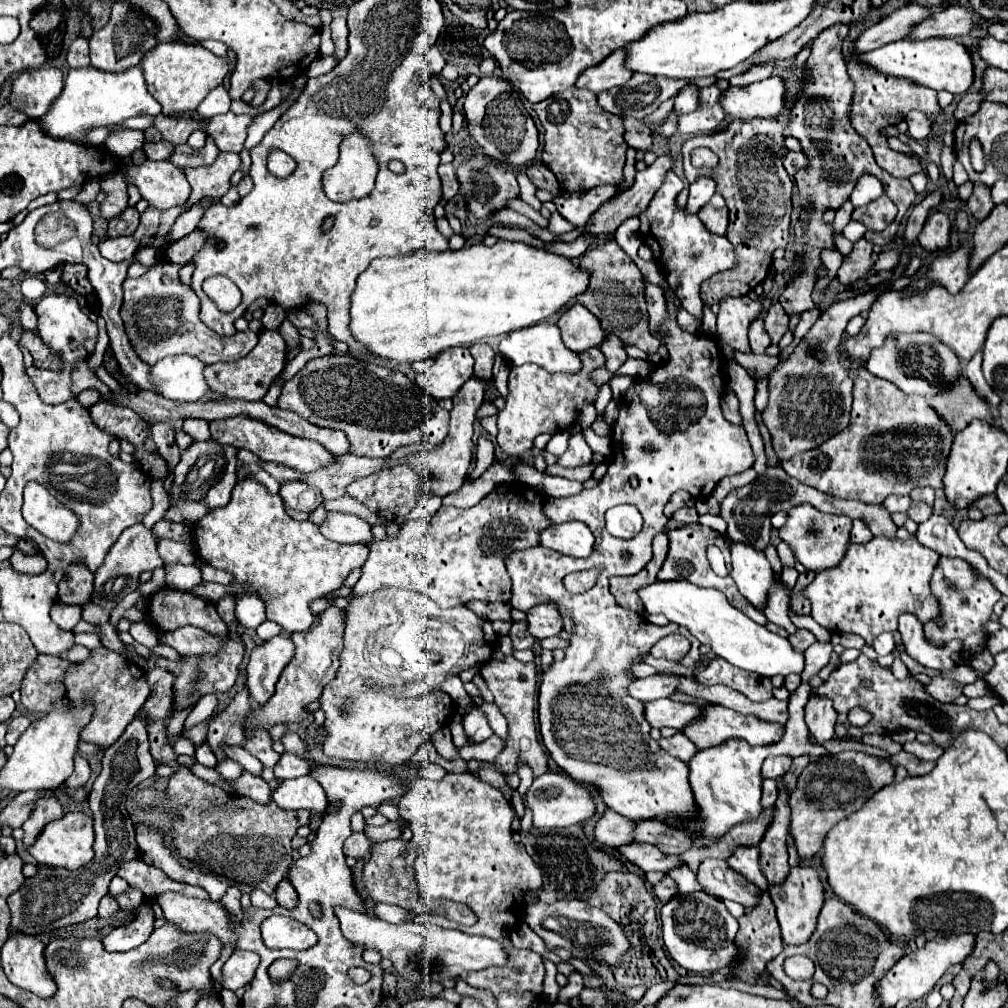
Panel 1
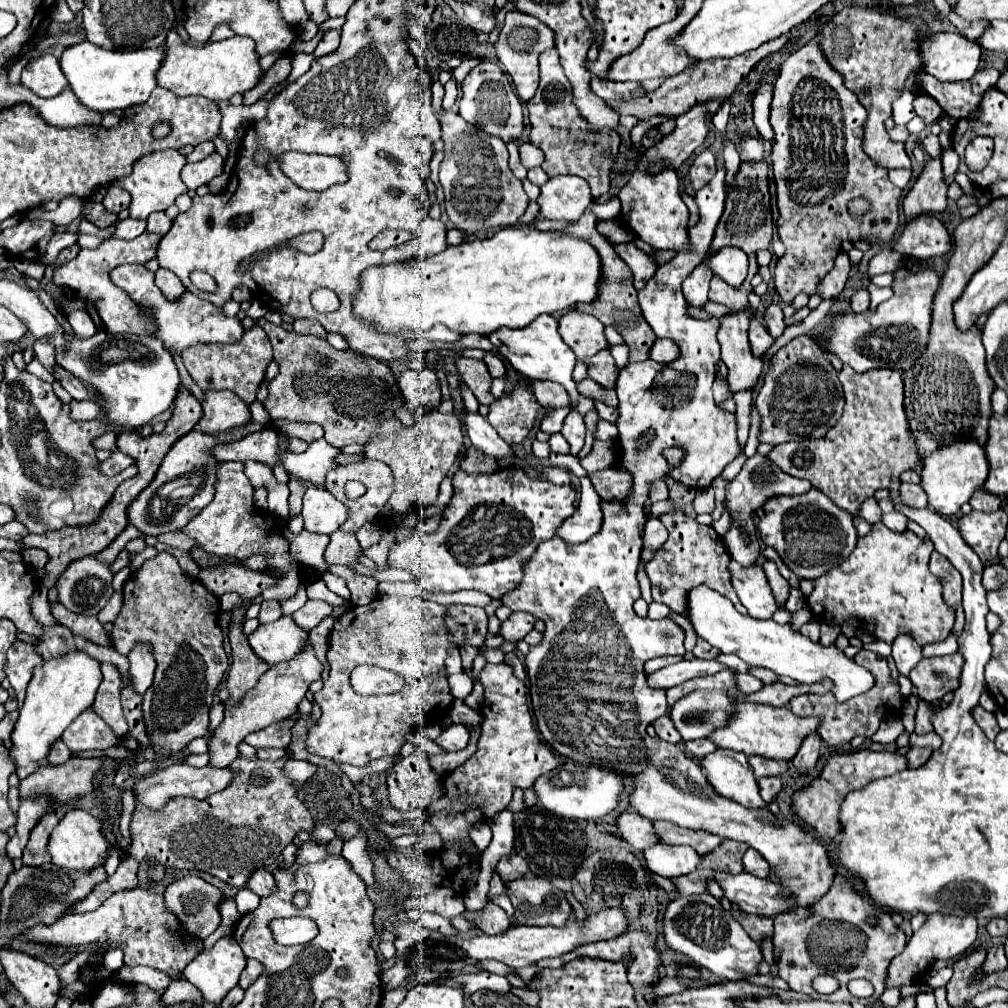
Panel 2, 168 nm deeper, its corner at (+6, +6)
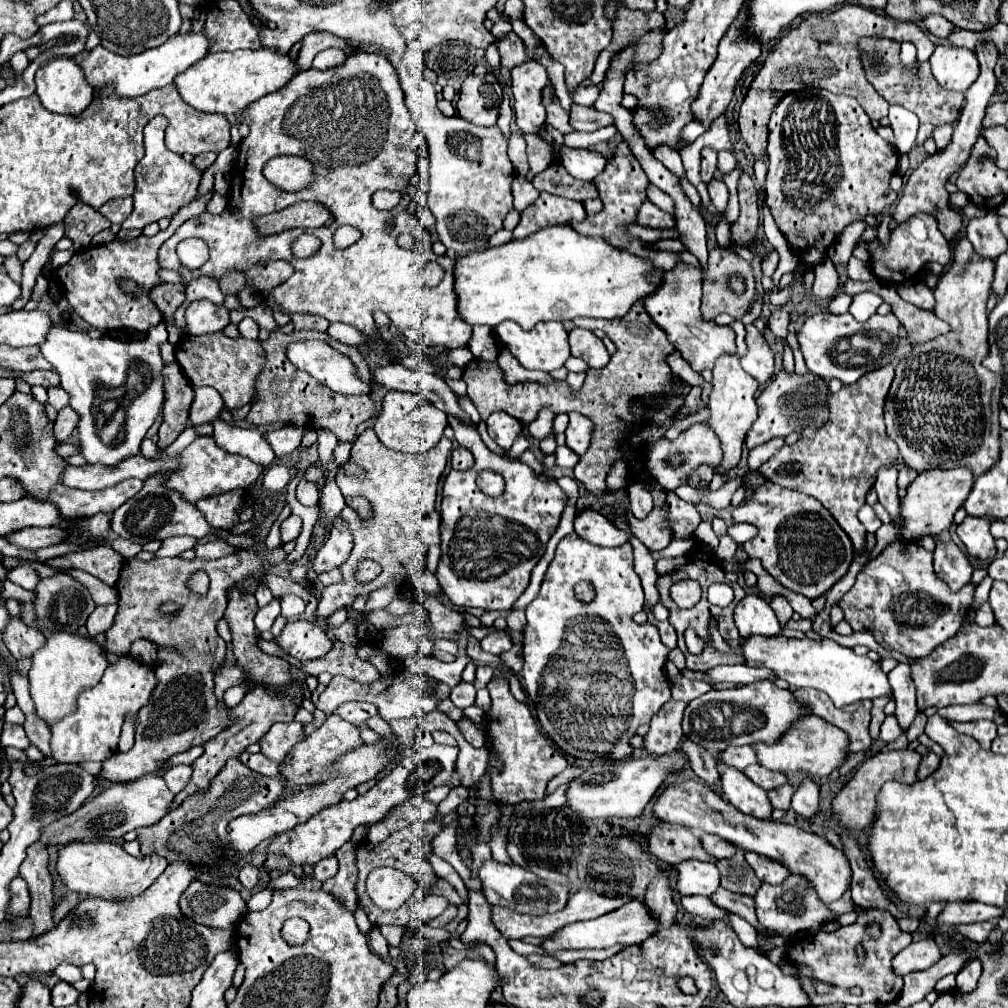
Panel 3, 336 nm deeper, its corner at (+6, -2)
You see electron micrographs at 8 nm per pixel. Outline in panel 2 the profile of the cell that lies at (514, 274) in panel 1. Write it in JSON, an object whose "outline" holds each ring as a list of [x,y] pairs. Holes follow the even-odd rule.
{"outline":[[[511,226],[511,228],[499,230],[491,238],[483,238],[483,240],[473,238],[473,240],[461,242],[457,246],[447,246],[445,252],[435,254],[435,256],[429,256],[427,260],[415,260],[415,262],[409,262],[409,264],[389,264],[389,266],[379,266],[379,268],[367,268],[361,274],[361,288],[359,288],[357,296],[355,296],[353,312],[359,318],[371,322],[379,332],[391,332],[391,334],[395,334],[399,330],[429,330],[433,324],[445,324],[447,328],[451,328],[453,332],[459,332],[459,334],[471,334],[471,332],[475,332],[475,334],[487,336],[487,334],[495,332],[501,326],[507,326],[507,328],[525,328],[539,314],[557,314],[557,312],[563,312],[563,310],[571,310],[579,302],[591,304],[593,300],[597,300],[599,280],[601,280],[601,258],[599,258],[597,250],[589,242],[585,242],[581,238],[575,238],[575,236],[569,236],[569,234],[563,234],[563,232],[553,232],[553,230],[541,232],[535,226]]]}

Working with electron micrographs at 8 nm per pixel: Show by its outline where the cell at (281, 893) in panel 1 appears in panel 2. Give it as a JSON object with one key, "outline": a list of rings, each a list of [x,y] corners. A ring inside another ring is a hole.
{"outline":[[[259,868],[257,872],[253,872],[253,876],[249,878],[249,886],[251,892],[255,892],[257,896],[269,896],[275,890],[275,878],[269,870]]]}

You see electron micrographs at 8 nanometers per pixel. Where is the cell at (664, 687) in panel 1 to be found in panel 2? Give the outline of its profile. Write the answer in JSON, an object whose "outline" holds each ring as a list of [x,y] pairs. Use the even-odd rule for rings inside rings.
{"outline":[[[699,658],[681,660],[673,666],[667,666],[667,668],[661,668],[657,672],[649,674],[649,684],[653,688],[671,688],[671,686],[677,686],[685,680],[691,680],[697,676],[717,674],[721,670],[729,670],[729,666],[721,664],[719,660],[699,660]]]}

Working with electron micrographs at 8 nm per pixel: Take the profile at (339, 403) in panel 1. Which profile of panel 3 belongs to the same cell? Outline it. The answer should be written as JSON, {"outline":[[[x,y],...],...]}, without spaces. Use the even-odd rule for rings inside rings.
{"outline":[[[271,332],[267,340],[263,340],[263,350],[265,350],[265,368],[261,372],[261,378],[257,378],[257,394],[259,400],[253,404],[251,412],[247,414],[247,420],[257,424],[257,426],[267,426],[267,424],[275,424],[275,422],[283,422],[283,424],[291,424],[291,426],[299,426],[299,428],[327,428],[331,430],[339,442],[355,442],[357,440],[357,426],[363,424],[365,420],[369,420],[375,414],[375,404],[371,400],[371,394],[367,396],[345,396],[345,394],[335,394],[329,388],[325,388],[323,384],[319,384],[315,378],[311,378],[307,372],[297,370],[289,358],[287,358],[287,346],[291,342],[297,340],[307,340],[307,338],[317,338],[327,342],[331,348],[339,350],[341,354],[345,354],[347,358],[351,358],[351,362],[357,368],[357,374],[361,380],[365,382],[373,382],[373,374],[369,370],[369,364],[365,362],[365,358],[357,352],[357,346],[345,346],[337,340],[333,340],[331,336],[327,336],[327,332],[291,332],[291,334],[279,334],[279,332]]]}

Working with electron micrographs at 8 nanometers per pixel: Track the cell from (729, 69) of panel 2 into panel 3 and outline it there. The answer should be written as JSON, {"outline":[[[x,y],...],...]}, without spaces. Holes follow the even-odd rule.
{"outline":[[[573,104],[569,124],[571,124],[573,130],[579,130],[579,132],[595,132],[603,126],[613,124],[613,116],[605,114],[605,112],[599,112],[599,110],[593,110],[593,108]]]}

